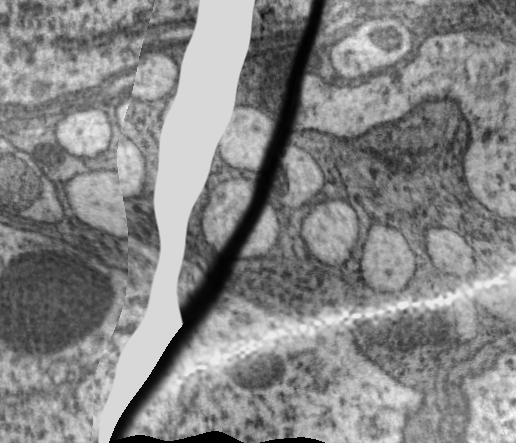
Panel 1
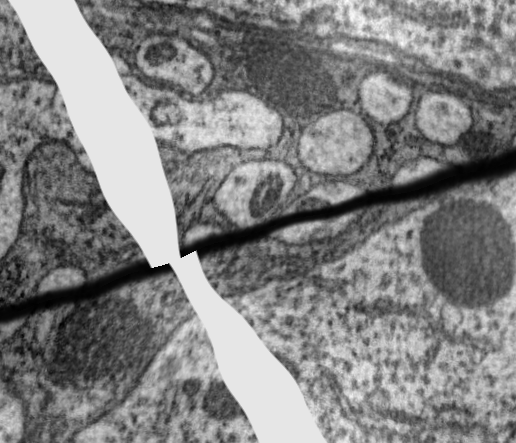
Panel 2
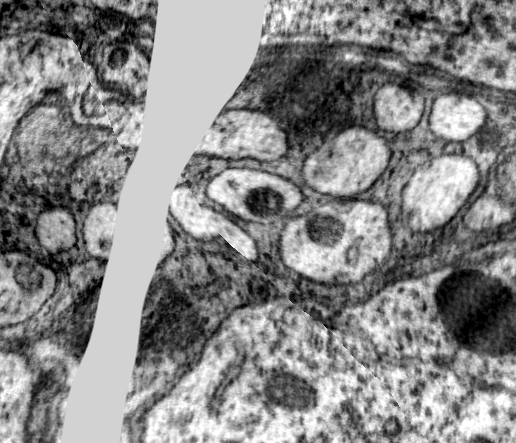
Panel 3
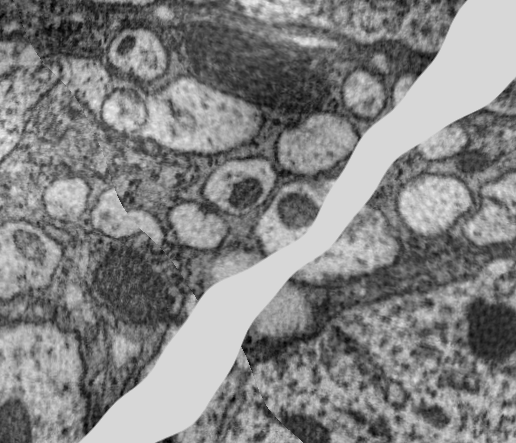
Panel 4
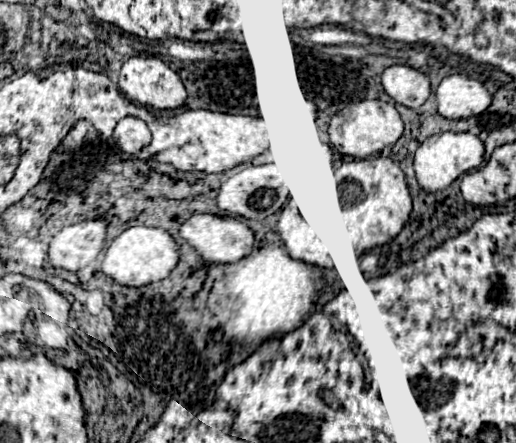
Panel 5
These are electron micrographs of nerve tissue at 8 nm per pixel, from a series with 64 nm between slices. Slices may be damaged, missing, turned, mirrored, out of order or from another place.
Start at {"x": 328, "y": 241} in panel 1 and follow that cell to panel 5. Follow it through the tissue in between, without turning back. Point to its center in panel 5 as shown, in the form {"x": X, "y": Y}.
{"x": 219, "y": 235}

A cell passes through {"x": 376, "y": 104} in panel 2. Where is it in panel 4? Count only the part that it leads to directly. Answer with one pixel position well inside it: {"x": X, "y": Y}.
{"x": 362, "y": 92}

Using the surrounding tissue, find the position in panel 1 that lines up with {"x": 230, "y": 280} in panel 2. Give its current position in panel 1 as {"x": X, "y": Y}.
{"x": 282, "y": 298}

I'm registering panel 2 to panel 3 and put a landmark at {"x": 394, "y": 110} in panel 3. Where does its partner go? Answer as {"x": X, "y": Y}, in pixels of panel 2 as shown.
{"x": 385, "y": 101}

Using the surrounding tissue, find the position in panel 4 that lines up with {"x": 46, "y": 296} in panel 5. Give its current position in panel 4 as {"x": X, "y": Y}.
{"x": 47, "y": 238}

